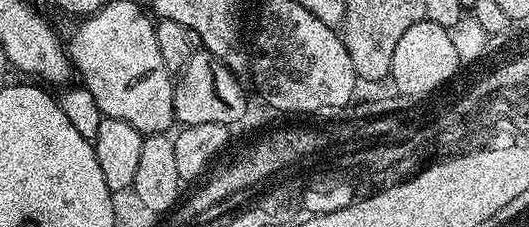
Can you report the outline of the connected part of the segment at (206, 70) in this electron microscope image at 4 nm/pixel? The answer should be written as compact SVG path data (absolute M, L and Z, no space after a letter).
M204 48L195 49L188 64L177 75L174 84L174 116L182 126L224 124L233 127L246 114L246 94L239 75Z

